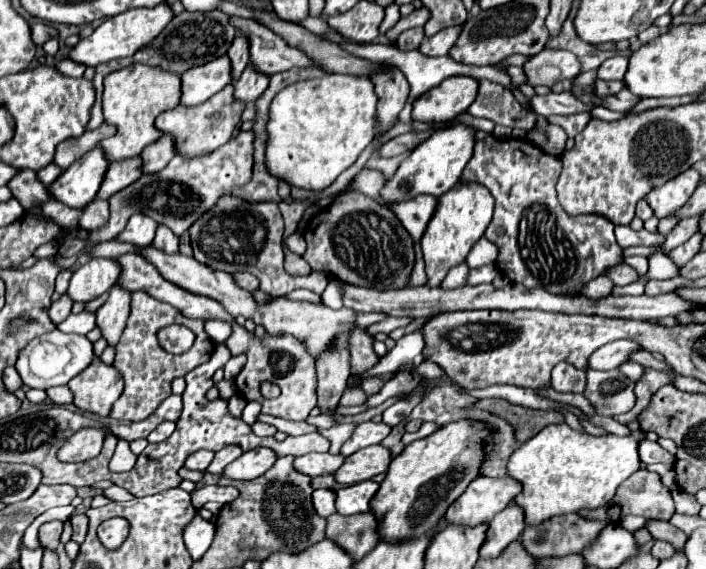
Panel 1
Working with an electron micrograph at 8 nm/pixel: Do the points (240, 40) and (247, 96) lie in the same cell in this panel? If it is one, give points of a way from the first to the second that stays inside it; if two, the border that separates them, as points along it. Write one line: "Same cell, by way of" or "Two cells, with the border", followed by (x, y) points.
Two cells, with the border (234, 79), (237, 79), (245, 71), (245, 68), (250, 63)

